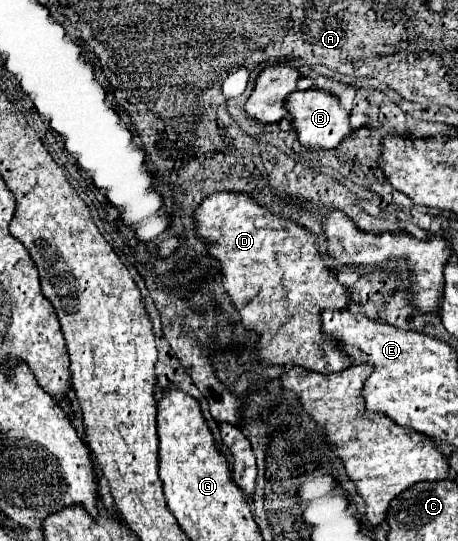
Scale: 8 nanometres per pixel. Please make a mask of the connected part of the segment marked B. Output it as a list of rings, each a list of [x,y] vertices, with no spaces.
[[[296,90],[284,100],[284,108],[290,114],[292,128],[298,134],[298,142],[304,148],[322,148],[332,150],[336,148],[342,138],[352,134],[352,128],[348,124],[348,112],[336,102],[336,98],[330,92],[324,90]]]

